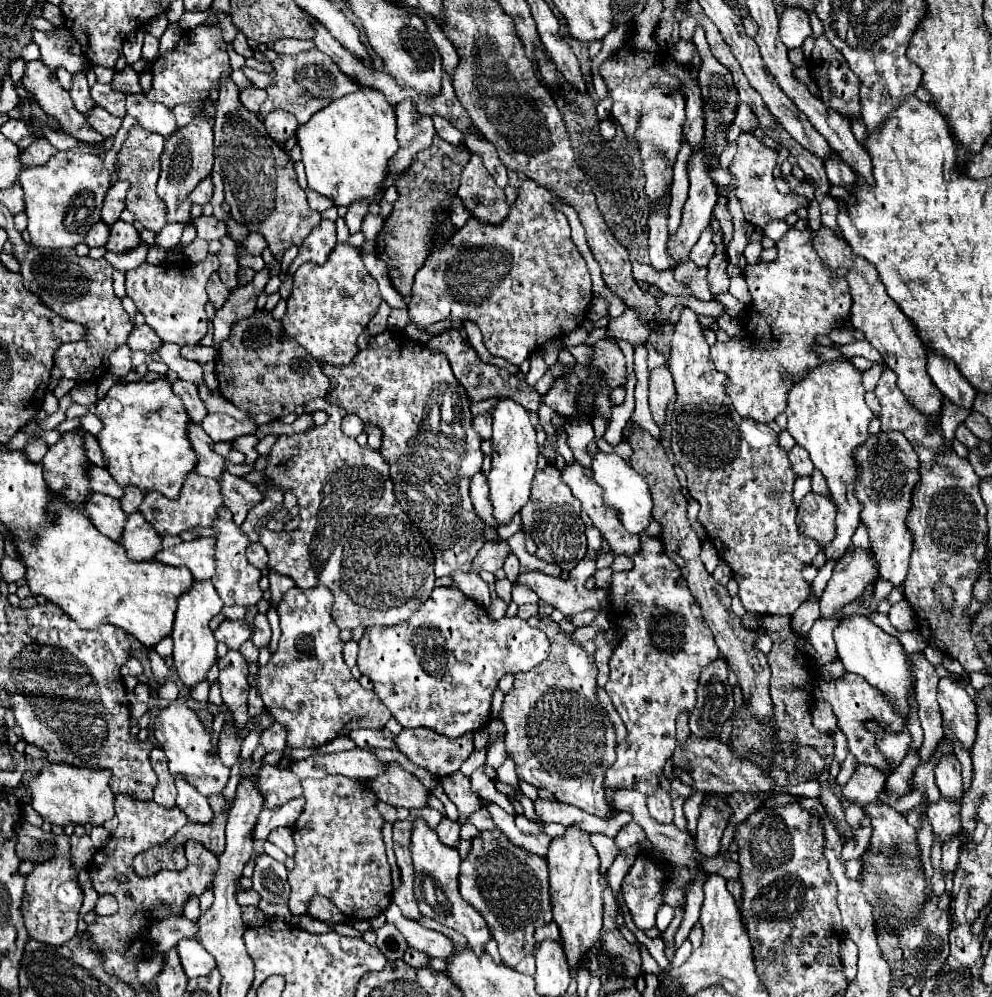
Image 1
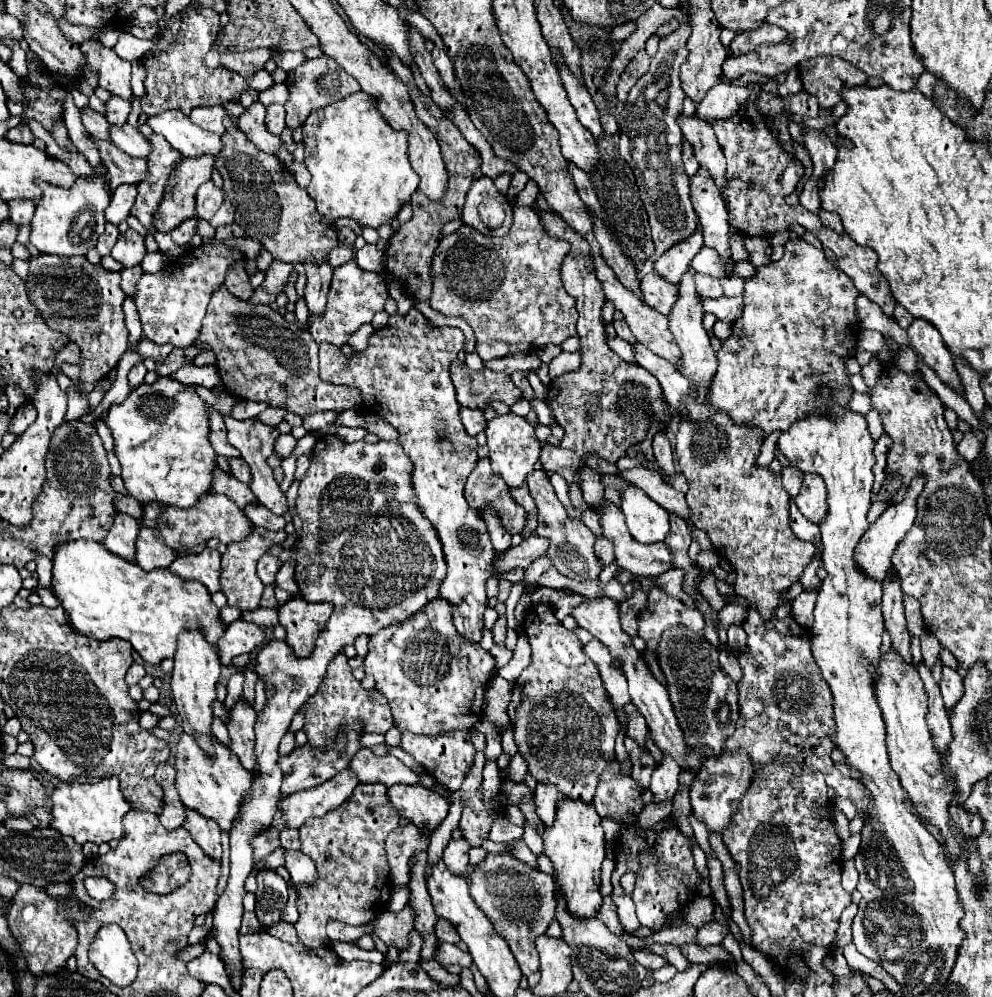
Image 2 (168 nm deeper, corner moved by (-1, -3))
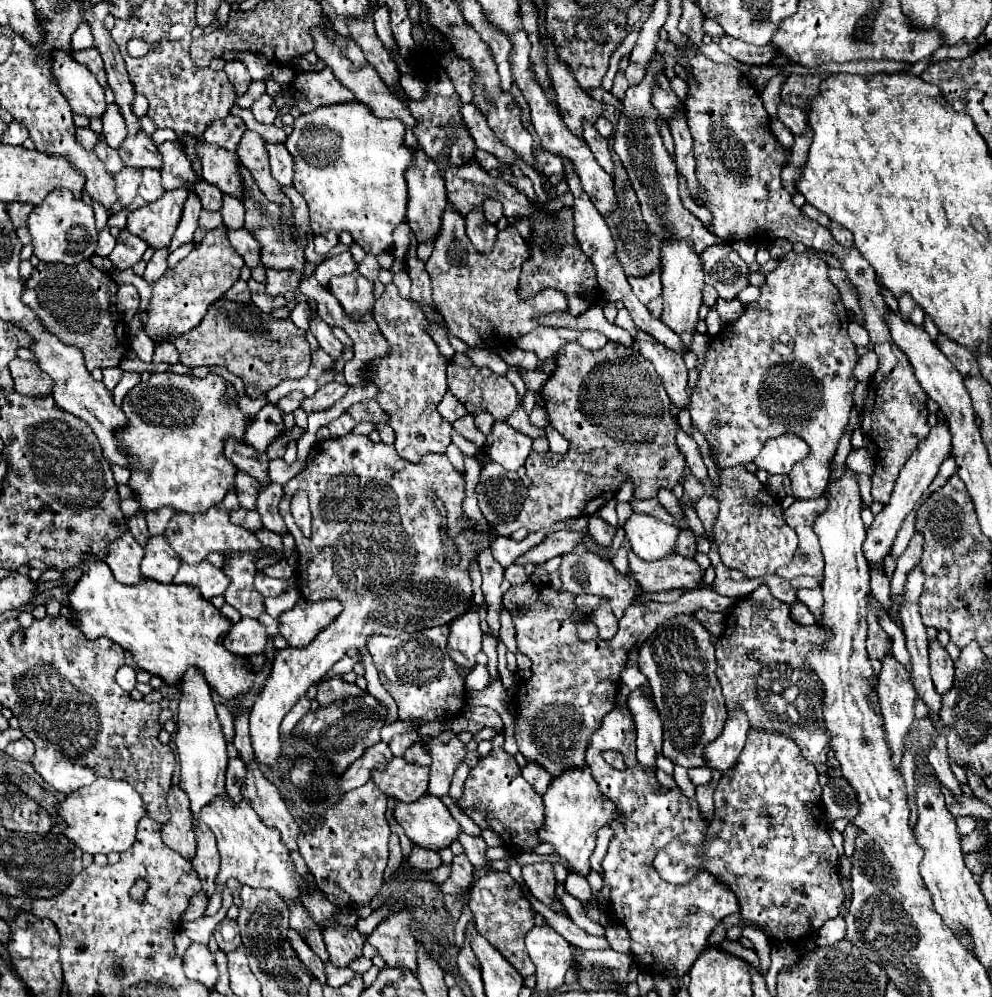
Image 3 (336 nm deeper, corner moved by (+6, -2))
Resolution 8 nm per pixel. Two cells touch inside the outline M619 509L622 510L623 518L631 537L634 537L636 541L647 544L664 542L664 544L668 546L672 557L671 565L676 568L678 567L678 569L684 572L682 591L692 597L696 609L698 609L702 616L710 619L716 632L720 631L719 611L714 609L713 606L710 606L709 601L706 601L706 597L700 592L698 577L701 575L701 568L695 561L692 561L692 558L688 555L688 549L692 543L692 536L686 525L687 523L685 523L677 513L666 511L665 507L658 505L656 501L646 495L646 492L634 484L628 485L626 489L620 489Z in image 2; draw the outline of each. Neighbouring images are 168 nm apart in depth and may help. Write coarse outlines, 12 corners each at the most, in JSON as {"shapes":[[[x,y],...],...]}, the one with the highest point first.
{"shapes":[[[634,484],[620,489],[631,537],[663,542],[669,512]],[[669,512],[663,542],[671,565],[684,572],[682,591],[720,631],[719,611],[700,592],[701,568],[688,555],[692,536],[677,513]]]}

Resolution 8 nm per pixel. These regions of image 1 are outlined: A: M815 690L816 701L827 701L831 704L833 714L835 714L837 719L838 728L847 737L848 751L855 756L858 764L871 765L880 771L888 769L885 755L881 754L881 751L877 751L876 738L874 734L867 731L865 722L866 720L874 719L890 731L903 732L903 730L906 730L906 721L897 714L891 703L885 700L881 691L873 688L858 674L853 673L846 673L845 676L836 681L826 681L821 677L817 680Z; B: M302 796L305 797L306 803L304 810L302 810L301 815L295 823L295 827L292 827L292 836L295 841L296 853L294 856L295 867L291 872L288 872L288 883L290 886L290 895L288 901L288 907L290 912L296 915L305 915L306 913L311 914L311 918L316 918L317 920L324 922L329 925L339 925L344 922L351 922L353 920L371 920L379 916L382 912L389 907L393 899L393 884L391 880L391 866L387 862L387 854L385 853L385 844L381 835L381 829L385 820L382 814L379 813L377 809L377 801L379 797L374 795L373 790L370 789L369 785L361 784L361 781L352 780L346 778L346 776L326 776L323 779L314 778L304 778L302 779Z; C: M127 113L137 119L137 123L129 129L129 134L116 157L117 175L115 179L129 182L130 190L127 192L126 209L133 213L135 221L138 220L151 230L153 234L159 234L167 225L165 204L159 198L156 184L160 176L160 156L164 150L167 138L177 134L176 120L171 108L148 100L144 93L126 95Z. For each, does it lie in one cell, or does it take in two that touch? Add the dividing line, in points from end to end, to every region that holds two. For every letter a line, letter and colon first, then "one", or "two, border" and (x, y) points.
A: one
B: two, border (308, 912), (308, 902), (318, 894), (326, 897), (343, 915), (345, 921)
C: two, border (137, 123), (140, 123), (149, 130), (160, 133), (166, 138)

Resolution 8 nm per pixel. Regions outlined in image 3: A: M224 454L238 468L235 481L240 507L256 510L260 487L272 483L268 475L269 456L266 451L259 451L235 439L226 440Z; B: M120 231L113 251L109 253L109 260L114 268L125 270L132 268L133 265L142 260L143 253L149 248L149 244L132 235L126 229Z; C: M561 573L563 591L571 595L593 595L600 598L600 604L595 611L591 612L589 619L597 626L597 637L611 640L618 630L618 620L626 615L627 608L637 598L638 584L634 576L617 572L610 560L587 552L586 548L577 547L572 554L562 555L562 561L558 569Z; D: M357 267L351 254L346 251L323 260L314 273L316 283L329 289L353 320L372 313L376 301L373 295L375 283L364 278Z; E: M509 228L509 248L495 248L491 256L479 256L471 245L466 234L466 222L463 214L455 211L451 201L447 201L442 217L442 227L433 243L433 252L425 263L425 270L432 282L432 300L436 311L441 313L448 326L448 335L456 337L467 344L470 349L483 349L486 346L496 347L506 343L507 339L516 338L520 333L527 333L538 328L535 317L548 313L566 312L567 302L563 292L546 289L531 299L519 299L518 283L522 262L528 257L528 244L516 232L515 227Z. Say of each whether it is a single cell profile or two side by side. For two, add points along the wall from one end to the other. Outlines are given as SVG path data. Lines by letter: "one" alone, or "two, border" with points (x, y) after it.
A: two, border (238, 470), (241, 469), (254, 477), (260, 486)
B: one
C: two, border (600, 599), (604, 597), (608, 601), (610, 609), (617, 620)
D: two, border (356, 270), (334, 276), (329, 281), (329, 288)
E: one

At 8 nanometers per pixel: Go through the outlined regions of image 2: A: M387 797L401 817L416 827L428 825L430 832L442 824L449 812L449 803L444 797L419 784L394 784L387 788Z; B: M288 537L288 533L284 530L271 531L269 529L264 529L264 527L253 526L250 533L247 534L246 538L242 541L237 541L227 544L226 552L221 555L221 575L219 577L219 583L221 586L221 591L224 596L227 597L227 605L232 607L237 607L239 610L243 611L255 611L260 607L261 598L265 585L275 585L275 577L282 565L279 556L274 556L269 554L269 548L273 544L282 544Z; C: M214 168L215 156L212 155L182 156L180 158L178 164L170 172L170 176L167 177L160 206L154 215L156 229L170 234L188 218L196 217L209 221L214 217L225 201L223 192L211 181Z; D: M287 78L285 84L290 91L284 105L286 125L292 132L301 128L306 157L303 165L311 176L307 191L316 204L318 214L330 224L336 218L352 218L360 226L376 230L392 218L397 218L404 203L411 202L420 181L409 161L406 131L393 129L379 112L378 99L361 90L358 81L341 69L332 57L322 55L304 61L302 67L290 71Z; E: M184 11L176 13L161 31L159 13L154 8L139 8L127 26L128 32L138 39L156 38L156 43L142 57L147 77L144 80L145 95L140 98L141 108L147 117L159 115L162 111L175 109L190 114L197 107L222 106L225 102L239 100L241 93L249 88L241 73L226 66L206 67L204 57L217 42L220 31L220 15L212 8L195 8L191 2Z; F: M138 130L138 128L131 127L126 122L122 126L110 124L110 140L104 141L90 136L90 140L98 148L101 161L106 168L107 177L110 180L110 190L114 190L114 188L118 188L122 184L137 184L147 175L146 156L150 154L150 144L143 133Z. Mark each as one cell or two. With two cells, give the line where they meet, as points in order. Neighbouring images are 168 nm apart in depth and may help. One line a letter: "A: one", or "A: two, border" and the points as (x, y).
A: one
B: two, border (267, 552), (256, 564), (256, 574), (264, 585)
C: two, border (210, 180), (204, 182), (196, 190), (196, 216)
D: two, border (361, 90), (317, 108), (305, 119), (301, 127)
E: one
F: two, border (110, 140), (128, 154), (145, 158)

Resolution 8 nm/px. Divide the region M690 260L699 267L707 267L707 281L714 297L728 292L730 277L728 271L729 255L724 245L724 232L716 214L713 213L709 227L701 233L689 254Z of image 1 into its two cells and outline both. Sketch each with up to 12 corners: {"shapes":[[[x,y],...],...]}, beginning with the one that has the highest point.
{"shapes":[[[715,213],[715,252],[707,264],[707,281],[712,294],[729,290],[730,262],[724,232]],[[713,229],[701,233],[689,258],[707,267],[715,252]]]}

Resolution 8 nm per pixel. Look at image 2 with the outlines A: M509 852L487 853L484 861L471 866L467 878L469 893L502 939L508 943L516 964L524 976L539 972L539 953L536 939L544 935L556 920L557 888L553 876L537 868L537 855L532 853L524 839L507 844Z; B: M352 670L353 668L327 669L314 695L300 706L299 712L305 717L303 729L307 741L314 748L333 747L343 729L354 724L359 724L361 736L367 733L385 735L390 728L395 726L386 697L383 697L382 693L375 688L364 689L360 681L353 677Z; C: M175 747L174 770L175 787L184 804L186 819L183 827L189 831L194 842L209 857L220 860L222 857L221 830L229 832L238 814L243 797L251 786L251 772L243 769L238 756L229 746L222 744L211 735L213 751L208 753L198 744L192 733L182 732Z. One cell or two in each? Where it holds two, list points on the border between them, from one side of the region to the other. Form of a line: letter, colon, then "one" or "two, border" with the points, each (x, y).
A: two, border (509, 851), (522, 860), (536, 868)
B: one
C: two, border (185, 808), (193, 808), (197, 812), (211, 818), (220, 830)

